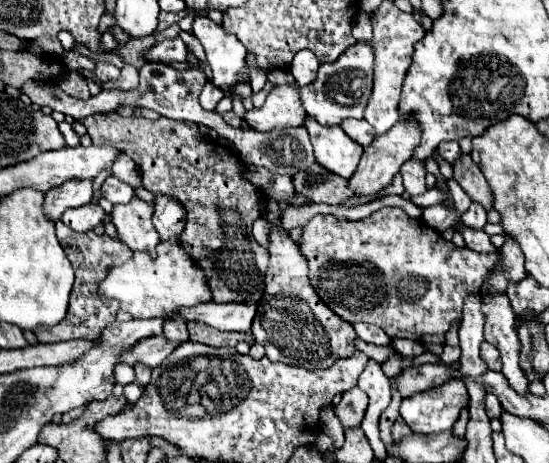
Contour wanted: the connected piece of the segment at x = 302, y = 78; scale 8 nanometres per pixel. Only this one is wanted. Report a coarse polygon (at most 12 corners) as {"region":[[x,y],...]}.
{"region":[[310,50],[290,64],[298,86],[314,82],[320,64]]}

